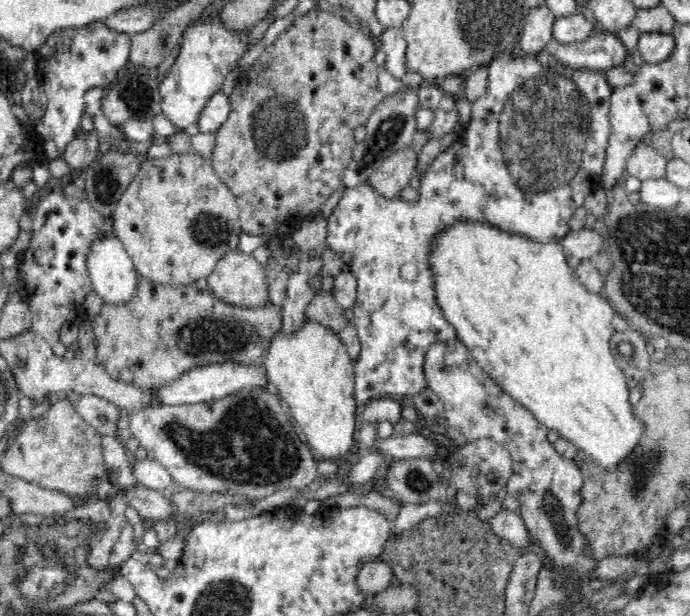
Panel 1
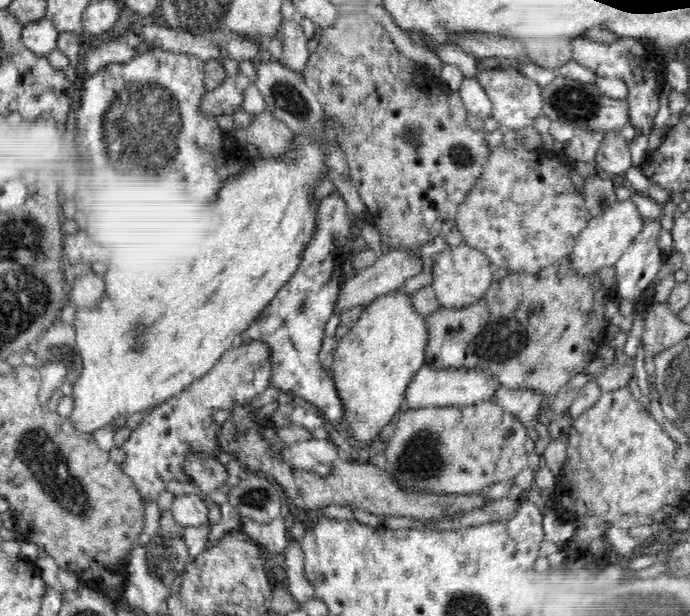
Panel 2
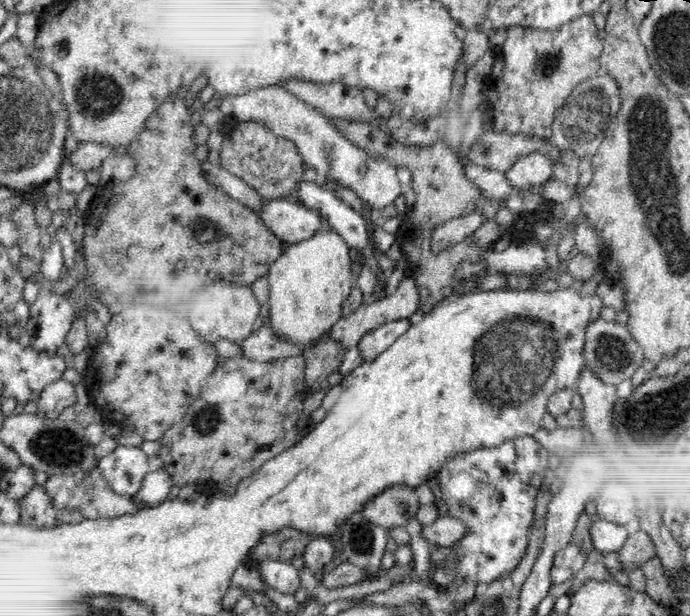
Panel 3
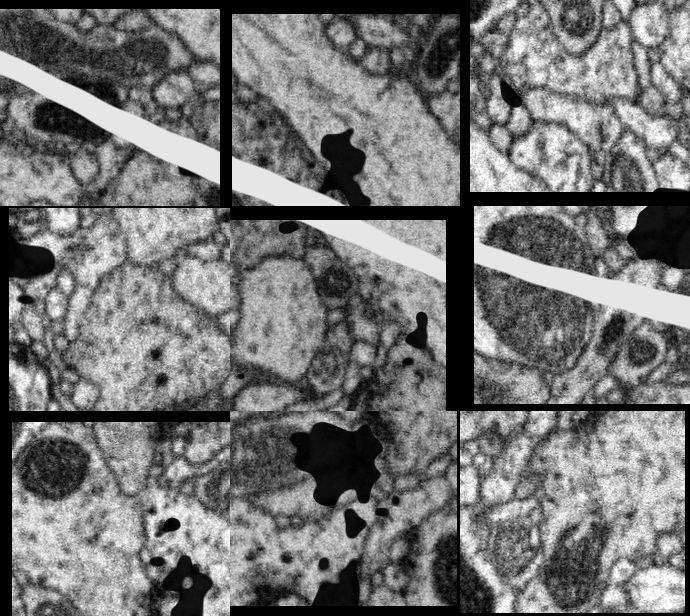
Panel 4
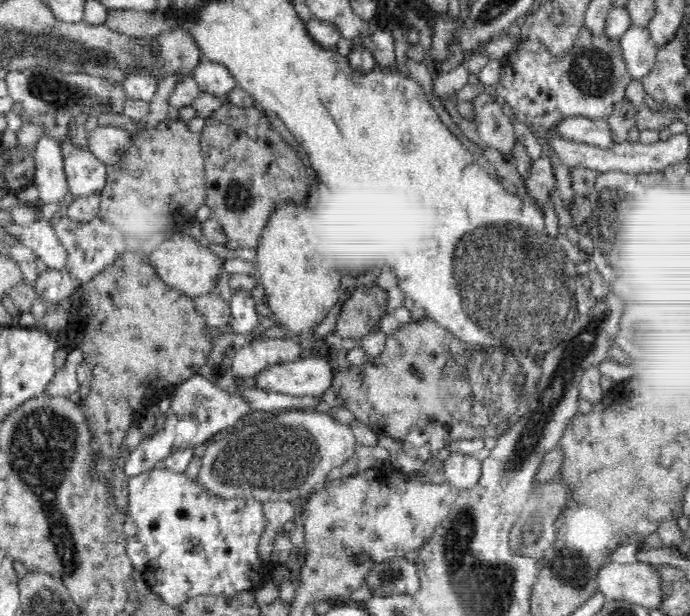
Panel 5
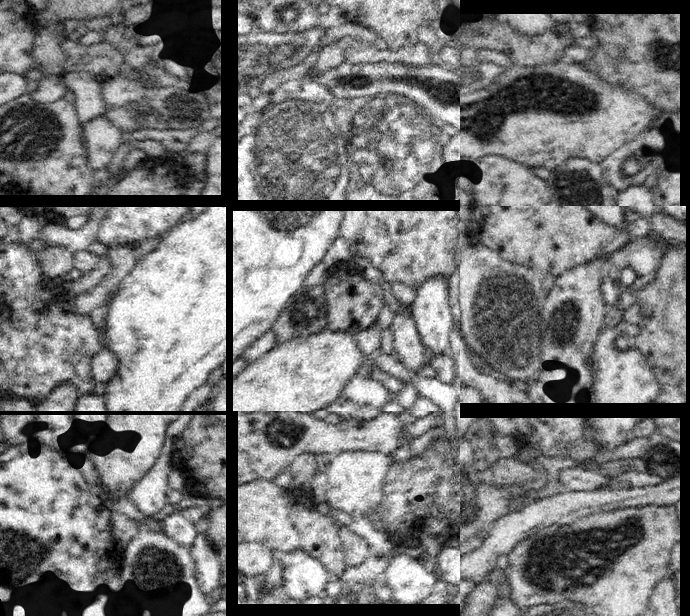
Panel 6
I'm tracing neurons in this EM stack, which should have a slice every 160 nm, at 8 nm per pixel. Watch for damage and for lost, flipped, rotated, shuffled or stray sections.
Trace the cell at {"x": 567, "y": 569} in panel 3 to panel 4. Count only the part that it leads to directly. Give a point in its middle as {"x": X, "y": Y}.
{"x": 535, "y": 60}

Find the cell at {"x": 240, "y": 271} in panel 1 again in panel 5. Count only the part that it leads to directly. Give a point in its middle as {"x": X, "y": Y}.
{"x": 185, "y": 264}

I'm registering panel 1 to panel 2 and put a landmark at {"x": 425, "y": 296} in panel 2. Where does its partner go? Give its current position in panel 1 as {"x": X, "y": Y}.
{"x": 263, "y": 295}

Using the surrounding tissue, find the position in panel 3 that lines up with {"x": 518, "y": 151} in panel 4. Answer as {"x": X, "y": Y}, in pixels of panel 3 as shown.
{"x": 460, "y": 475}

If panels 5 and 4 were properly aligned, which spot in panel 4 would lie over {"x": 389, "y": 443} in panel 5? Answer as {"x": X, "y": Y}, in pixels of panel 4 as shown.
{"x": 384, "y": 436}

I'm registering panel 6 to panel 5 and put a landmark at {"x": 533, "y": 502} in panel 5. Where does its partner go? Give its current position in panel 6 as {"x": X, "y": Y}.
{"x": 463, "y": 83}

